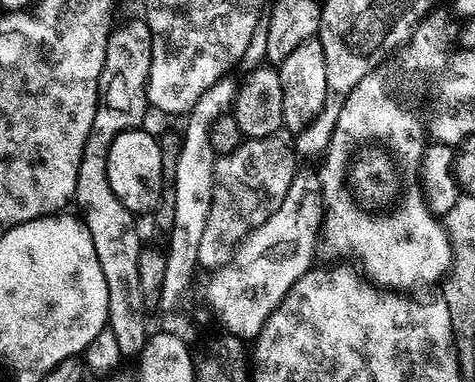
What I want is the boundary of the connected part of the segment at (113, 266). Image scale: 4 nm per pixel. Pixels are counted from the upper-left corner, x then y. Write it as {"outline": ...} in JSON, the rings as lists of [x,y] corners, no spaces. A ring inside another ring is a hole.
{"outline":[[[147,21],[130,22],[113,29],[106,44],[106,64],[102,64],[102,76],[98,84],[98,104],[94,112],[94,124],[90,124],[90,136],[86,136],[84,151],[78,164],[75,203],[84,206],[82,221],[94,240],[94,252],[98,252],[98,264],[102,264],[102,276],[106,276],[106,300],[108,324],[106,329],[114,334],[125,359],[135,359],[150,337],[148,318],[144,315],[146,299],[138,280],[138,256],[142,247],[136,231],[137,215],[128,210],[114,196],[108,179],[110,144],[122,132],[137,129],[143,114],[149,108],[146,84],[150,72],[152,37]]]}

